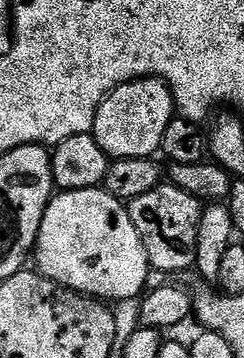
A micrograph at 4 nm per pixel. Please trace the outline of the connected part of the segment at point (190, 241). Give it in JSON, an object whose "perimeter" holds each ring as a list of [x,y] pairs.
{"perimeter":[[[160,184],[153,192],[137,196],[137,200],[126,203],[129,216],[145,244],[145,252],[152,270],[168,276],[191,270],[197,260],[197,228],[201,224],[203,206],[199,199],[181,192],[181,188]]]}

